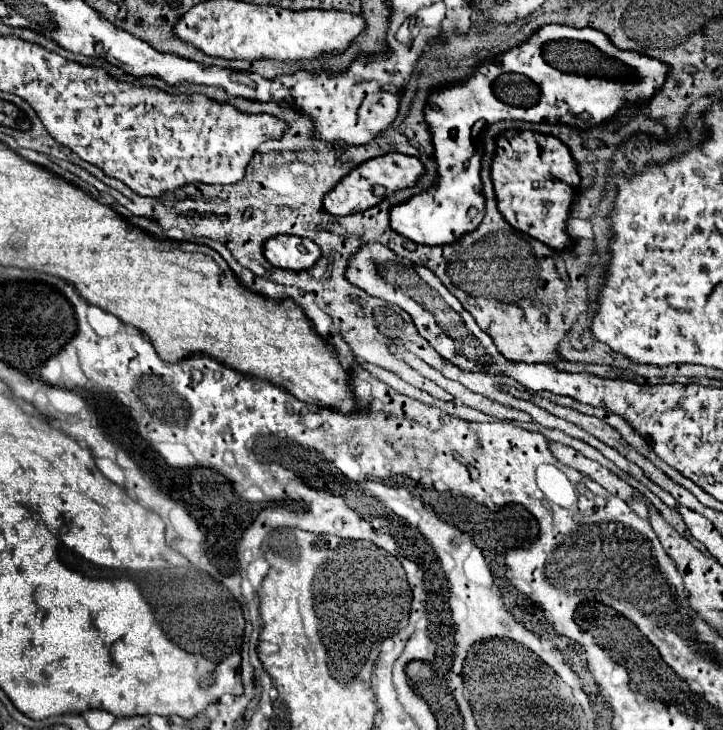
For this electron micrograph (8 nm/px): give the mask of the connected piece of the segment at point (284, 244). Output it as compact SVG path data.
M275 235L273 239L265 241L263 255L265 259L269 259L269 263L273 263L273 267L303 271L317 263L321 251L311 239L295 235Z

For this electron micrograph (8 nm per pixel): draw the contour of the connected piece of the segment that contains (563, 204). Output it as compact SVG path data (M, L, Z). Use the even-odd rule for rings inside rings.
M503 131L497 135L495 143L497 149L491 161L491 181L501 215L511 223L511 227L539 239L551 249L569 249L573 239L567 235L565 225L575 187L579 185L577 163L569 149L557 137L537 137L533 131ZM533 147L543 149L541 155L537 151L537 159L533 159Z

